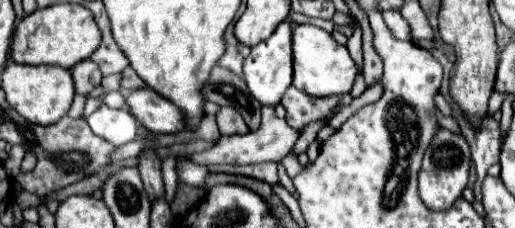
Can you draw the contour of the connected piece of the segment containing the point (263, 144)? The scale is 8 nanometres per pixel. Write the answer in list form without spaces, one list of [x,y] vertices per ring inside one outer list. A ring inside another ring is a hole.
[[[262,108],[262,124],[256,132],[248,132],[242,136],[222,136],[210,150],[192,154],[190,158],[200,164],[258,164],[258,162],[280,162],[290,148],[296,144],[300,132],[290,128],[286,120],[274,118],[274,108]]]

